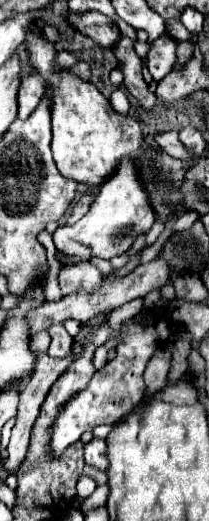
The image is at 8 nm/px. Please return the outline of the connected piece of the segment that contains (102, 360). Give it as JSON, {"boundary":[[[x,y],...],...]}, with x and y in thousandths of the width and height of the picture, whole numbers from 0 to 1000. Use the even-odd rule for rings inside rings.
{"boundary":[[[574,641],[545,651],[522,651],[502,660],[488,662],[488,666],[469,666],[469,670],[459,670],[459,678],[450,678],[450,689],[440,689],[440,693],[450,693],[450,704],[459,704],[459,708],[478,708],[488,701],[507,701],[507,681],[517,681],[517,676],[536,666],[555,664],[569,658],[579,649],[584,643]]]}

